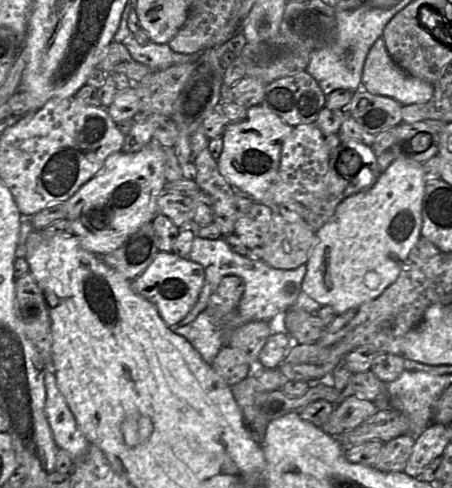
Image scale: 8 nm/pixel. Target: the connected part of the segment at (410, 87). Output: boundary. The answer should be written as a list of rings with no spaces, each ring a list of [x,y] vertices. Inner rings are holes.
[[[383,37],[376,40],[366,57],[362,89],[391,97],[402,106],[430,103],[434,95],[433,84],[408,75],[394,62]]]

